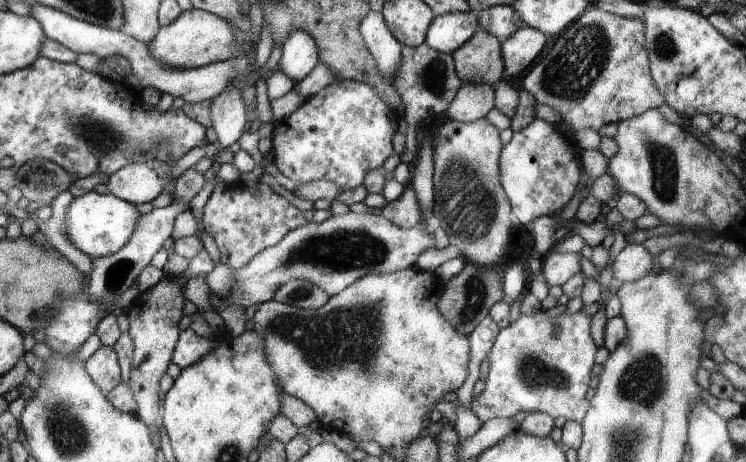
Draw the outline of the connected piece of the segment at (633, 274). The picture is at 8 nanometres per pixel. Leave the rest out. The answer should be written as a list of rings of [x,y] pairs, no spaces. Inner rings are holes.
[[[643,243],[617,246],[612,263],[613,278],[620,282],[634,282],[654,268],[654,258]]]

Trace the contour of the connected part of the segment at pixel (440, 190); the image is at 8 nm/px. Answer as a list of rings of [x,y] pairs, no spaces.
[[[486,117],[472,123],[463,123],[457,120],[446,120],[436,132],[436,140],[440,142],[434,146],[433,185],[434,210],[433,222],[441,226],[448,235],[449,244],[460,250],[466,262],[476,264],[482,268],[494,268],[500,264],[502,256],[506,254],[506,244],[510,240],[510,213],[511,202],[500,182],[500,130]]]

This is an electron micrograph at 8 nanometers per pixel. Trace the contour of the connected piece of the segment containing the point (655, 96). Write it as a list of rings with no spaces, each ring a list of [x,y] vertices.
[[[592,1],[574,24],[553,39],[544,58],[524,75],[522,86],[538,103],[554,108],[560,114],[561,123],[570,126],[574,133],[586,128],[598,132],[604,124],[626,121],[650,108],[662,106],[665,100],[651,76],[650,55],[646,52],[644,32],[646,28],[640,18],[610,14],[600,10]]]

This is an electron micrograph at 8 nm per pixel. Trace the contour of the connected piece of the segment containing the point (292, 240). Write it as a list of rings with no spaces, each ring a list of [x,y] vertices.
[[[353,211],[332,214],[321,224],[313,221],[291,230],[278,244],[252,258],[248,266],[234,269],[234,286],[225,302],[246,309],[269,301],[292,278],[310,280],[331,297],[368,274],[394,273],[415,266],[418,255],[435,246],[434,235],[424,232],[420,225],[404,229],[382,215]]]

